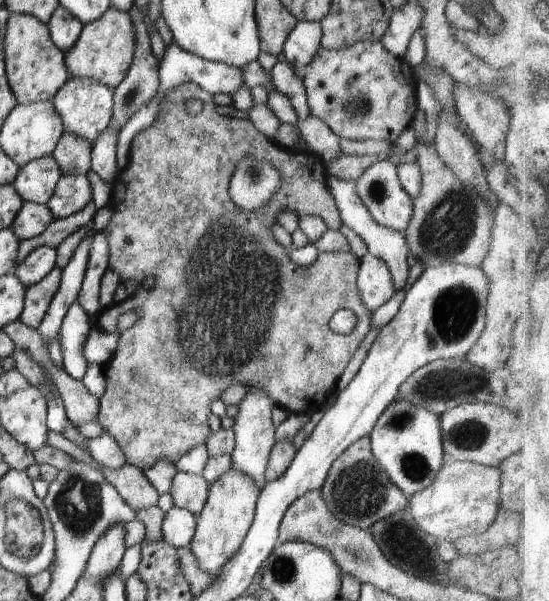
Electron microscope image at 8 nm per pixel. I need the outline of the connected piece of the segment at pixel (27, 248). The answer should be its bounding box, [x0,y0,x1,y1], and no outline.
[16,200,96,263]

